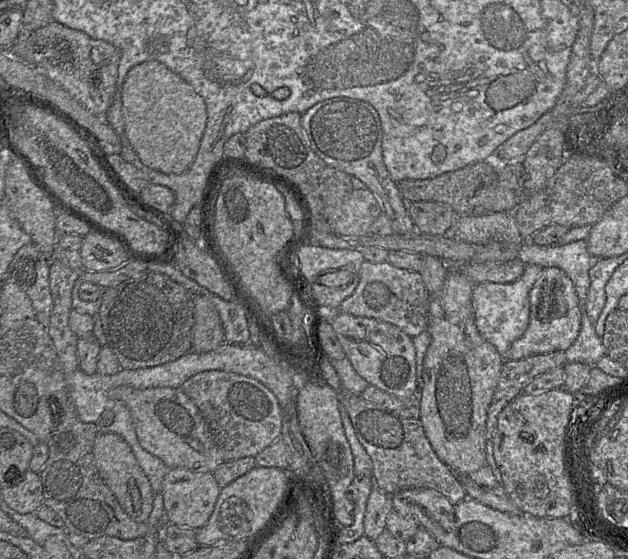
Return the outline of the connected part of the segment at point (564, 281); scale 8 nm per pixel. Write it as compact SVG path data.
M557 267L544 268L529 293L530 320L525 333L514 341L505 360L519 360L532 355L567 350L581 327L580 303L573 283Z

